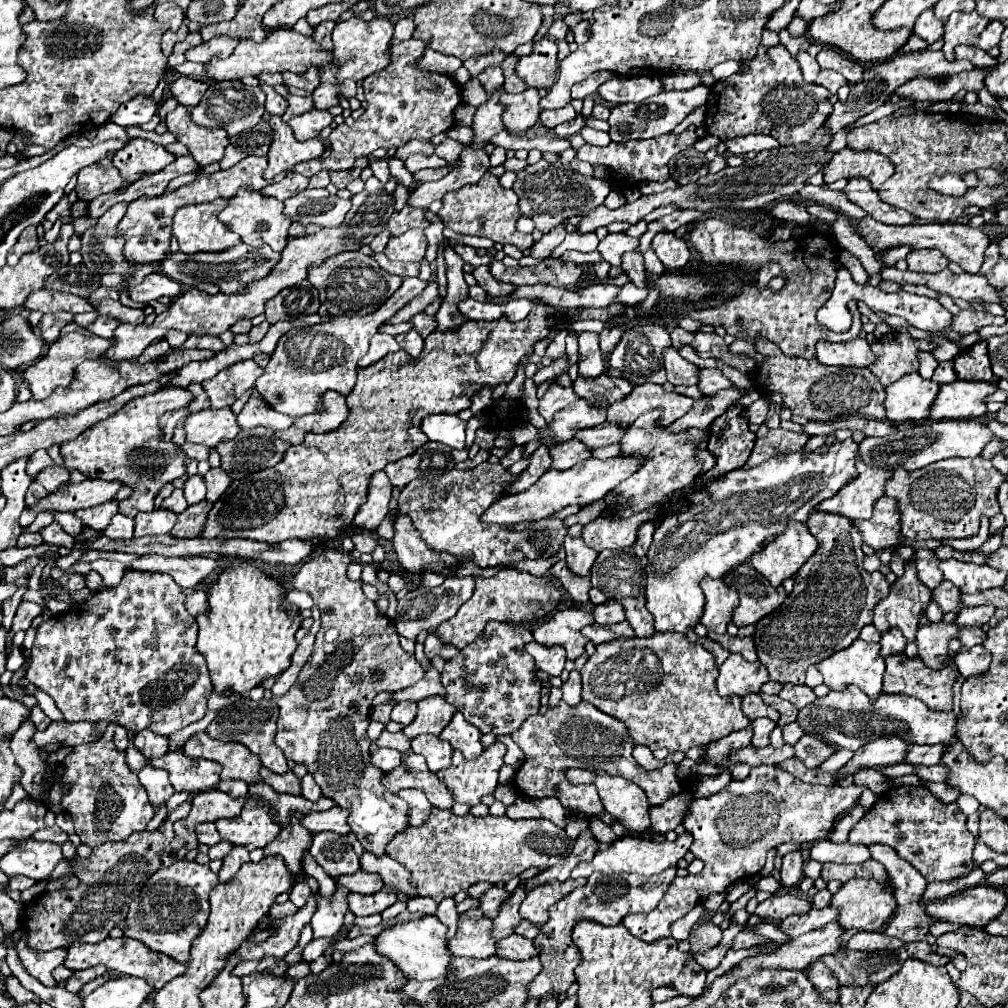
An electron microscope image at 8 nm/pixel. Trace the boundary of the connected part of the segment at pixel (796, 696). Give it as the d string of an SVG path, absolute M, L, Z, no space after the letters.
M784 684L782 690L778 692L778 696L780 696L782 700L792 702L796 708L802 708L802 706L806 706L806 704L812 704L812 702L816 700L813 689L806 686L806 684L798 684L798 686Z

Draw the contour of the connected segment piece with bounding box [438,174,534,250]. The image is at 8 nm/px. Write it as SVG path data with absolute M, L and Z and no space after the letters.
M492 174L482 176L476 184L466 184L460 190L448 192L442 198L444 206L440 208L438 216L444 220L446 228L460 232L460 234L474 234L474 236L486 236L500 244L514 244L520 250L530 248L534 244L532 234L522 234L516 230L516 222L522 216L518 210L518 196L514 190L502 188L498 184L498 178Z

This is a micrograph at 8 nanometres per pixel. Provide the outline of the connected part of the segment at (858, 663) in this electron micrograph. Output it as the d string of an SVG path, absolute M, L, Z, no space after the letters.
M854 640L846 650L834 652L830 658L818 664L820 674L824 676L824 684L830 690L846 688L846 684L858 686L870 698L880 696L882 692L882 674L884 674L884 658L880 656L880 648L876 642Z

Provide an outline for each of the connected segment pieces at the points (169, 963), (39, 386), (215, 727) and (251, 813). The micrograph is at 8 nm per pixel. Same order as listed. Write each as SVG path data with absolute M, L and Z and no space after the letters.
M106 938L98 944L82 944L82 942L72 942L66 948L66 960L64 966L70 970L84 970L90 966L98 966L104 964L108 970L118 972L118 974L126 974L126 976L138 976L138 978L146 978L148 984L154 990L160 990L166 982L182 976L186 972L184 964L178 964L176 960L170 960L170 956L162 956L160 952L150 952L150 948L146 948L144 944L138 944L138 940L132 938Z
M76 332L64 334L54 344L50 344L46 356L42 356L38 362L34 362L32 366L28 366L22 372L22 380L28 384L34 400L44 400L46 396L50 396L50 392L54 388L70 384L70 380L74 376L74 368L78 364L82 364L84 360L94 360L94 358L96 360L104 360L102 354L106 352L108 346L110 346L110 340L100 338L100 336L82 336L82 334L76 334Z
M244 696L244 698L246 700L240 706L228 706L224 710L220 710L218 716L214 718L214 722L206 728L206 734L210 734L212 738L218 738L218 740L240 742L240 744L248 746L254 754L258 754L262 766L266 766L268 770L272 770L276 774L288 772L290 768L286 764L286 756L274 744L276 720L278 720L278 706L276 706L276 702L274 700L266 700L266 698L262 698L260 702L252 702L248 696Z
M250 798L238 818L216 822L220 838L236 846L242 844L248 850L264 848L280 832L280 826L270 818L268 810L270 810L270 804L266 800Z

